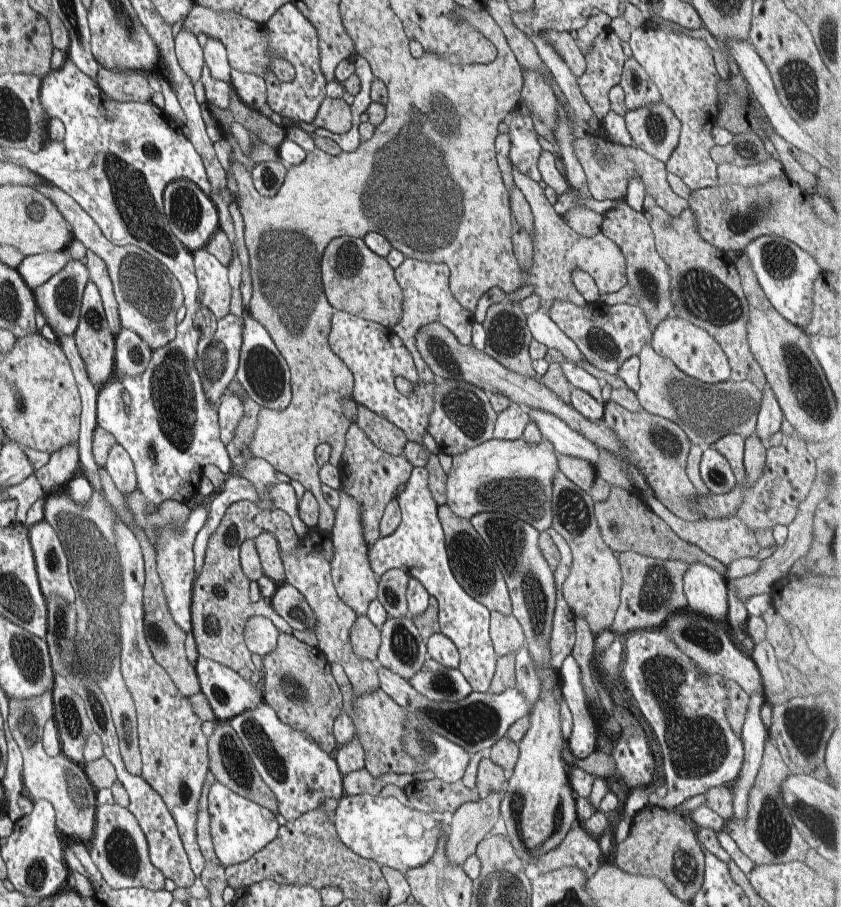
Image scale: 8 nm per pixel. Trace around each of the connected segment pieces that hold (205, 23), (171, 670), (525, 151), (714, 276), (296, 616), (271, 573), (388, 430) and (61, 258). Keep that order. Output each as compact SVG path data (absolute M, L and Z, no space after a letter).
M194 4L188 16L184 19L182 30L190 31L194 36L206 34L209 38L220 41L227 50L227 59L232 70L243 73L252 73L264 78L270 70L281 83L291 83L295 68L282 57L273 57L269 54L269 36L267 26L259 22L244 18L228 11L213 11L208 7Z
M144 549L142 552L142 558L144 559L143 607L145 610L144 630L146 640L156 662L170 675L176 688L189 697L201 692L201 686L195 671L195 665L188 660L185 651L185 636L187 634L171 618L171 612L167 607L167 598L157 572L156 555L156 551L153 549Z
M512 111L508 118L511 147L509 157L513 166L534 182L540 182L541 174L537 164L542 147L538 142L538 133L528 114Z
M647 199L644 202L646 213L650 214L649 223L655 234L655 247L658 254L665 260L671 276L671 299L673 302L673 315L683 318L697 327L703 328L714 340L718 342L729 360L732 381L753 382L761 391L764 390L767 378L760 368L758 361L752 356L747 339L747 322L749 315L749 304L746 300L741 278L734 265L728 260L724 252L706 242L698 232L696 216L690 208L682 214L673 217L663 208L660 208L654 200Z
M286 583L277 588L270 604L294 630L314 630L313 608L307 603L306 597L294 588L294 585Z
M264 531L255 538L255 545L261 560L263 574L271 578L274 582L285 580L285 570L282 560L282 552L279 549L275 536L268 531Z
M358 405L354 422L380 450L395 457L403 454L403 448L408 441L406 435L389 420L378 416L365 406Z
M64 251L38 253L24 257L15 269L22 280L34 291L54 276L72 258Z

